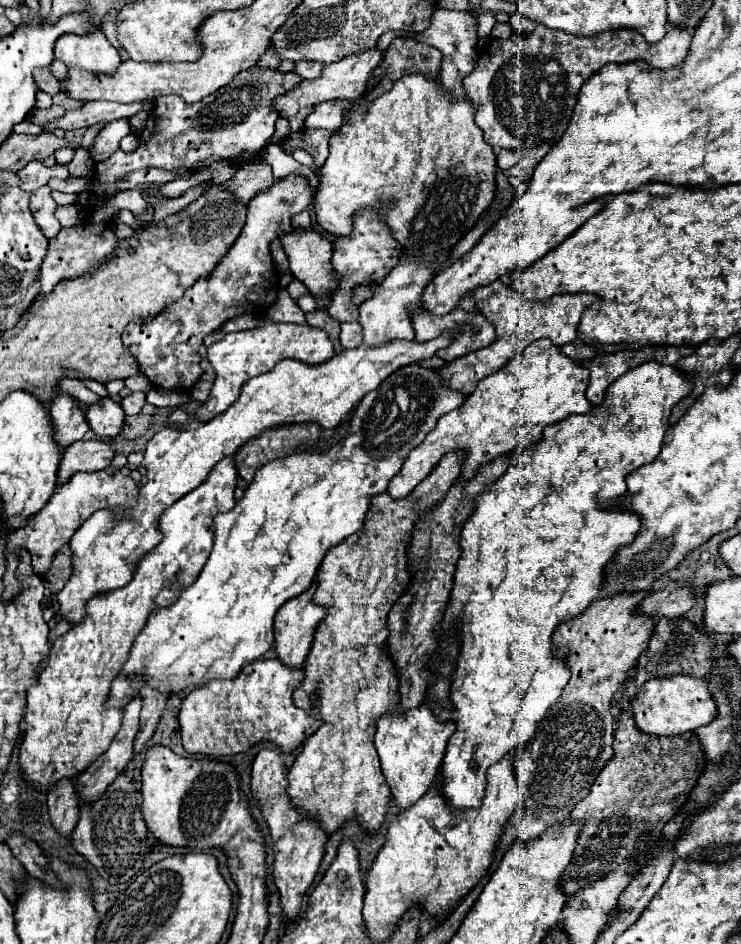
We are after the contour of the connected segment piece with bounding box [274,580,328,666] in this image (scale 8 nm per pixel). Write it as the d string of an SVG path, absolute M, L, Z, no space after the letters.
M318 580L312 582L312 586L302 592L300 596L284 602L280 606L280 610L276 612L276 618L274 618L274 648L276 648L276 654L278 658L284 658L284 662L288 662L288 666L302 666L308 652L310 652L310 646L312 646L312 640L314 640L314 632L318 628L318 624L324 620L324 616L328 614L328 608L326 606L320 606L314 602L314 592L316 592L316 586L318 586Z

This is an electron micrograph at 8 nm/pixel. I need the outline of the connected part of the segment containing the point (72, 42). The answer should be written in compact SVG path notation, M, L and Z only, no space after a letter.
M100 30L92 36L88 34L88 38L64 34L54 46L54 58L62 60L66 68L80 68L92 74L114 74L122 62Z

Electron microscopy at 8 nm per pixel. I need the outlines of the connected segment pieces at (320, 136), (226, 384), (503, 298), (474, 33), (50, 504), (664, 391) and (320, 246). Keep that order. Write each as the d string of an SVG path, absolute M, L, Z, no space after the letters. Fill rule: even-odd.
M298 130L290 136L290 140L284 144L284 152L292 154L294 148L304 148L312 154L316 166L322 166L326 156L328 156L328 140L330 140L332 134L324 132L324 130L316 130L316 132L310 132L310 130Z
M264 322L264 326L252 328L252 330L240 330L240 332L228 332L224 334L222 340L214 342L208 346L208 362L216 370L216 380L212 386L212 392L208 400L204 402L204 410L198 412L198 420L208 422L216 414L224 412L238 396L240 396L240 386L256 376L272 370L272 366L280 358L300 358L302 362L316 364L316 362L326 362L334 354L332 340L322 328L310 326L310 324L290 324L290 322Z
M496 280L494 284L488 284L488 286L476 288L476 306L480 306L480 312L486 318L496 318L496 326L494 326L496 342L488 348L468 354L466 358L448 362L440 370L440 374L444 376L448 386L452 386L456 390L464 390L464 394L468 396L470 392L474 392L476 384L482 378L486 378L492 372L506 366L518 352L522 352L534 340L546 336L546 338L552 338L552 342L556 342L560 346L576 340L578 320L584 314L584 310L594 302L600 302L600 298L596 294L556 294L546 300L524 300L520 294L516 294L516 290L512 286L506 286L500 280ZM512 318L516 318L516 322L512 322Z
M434 10L430 26L423 32L412 33L411 37L434 46L442 52L442 70L440 70L440 82L448 86L448 90L456 90L456 94L464 94L462 90L462 78L474 70L476 66L476 40L478 40L478 22L470 12L454 12L454 10Z
M108 466L100 472L78 472L68 482L58 486L54 496L46 502L46 506L28 518L26 526L20 526L8 534L8 546L12 550L26 548L32 558L32 568L36 574L42 574L42 570L48 568L52 562L52 556L60 546L70 542L74 532L82 526L82 522L92 516L100 508L112 508L112 506L134 506L138 502L138 486L130 476L124 476L120 468Z
M644 362L632 370L628 370L626 374L622 374L616 382L612 382L612 386L608 386L604 400L594 406L588 414L570 414L568 418L550 424L544 428L542 438L534 444L528 446L526 450L522 450L520 454L512 456L506 472L492 482L490 486L484 488L484 492L480 492L478 496L474 496L472 500L472 514L468 516L468 520L462 526L462 534L460 534L460 548L462 548L462 556L458 560L458 568L456 568L456 576L454 576L454 588L452 588L452 596L450 596L450 604L448 604L448 612L446 612L446 624L452 618L460 618L460 656L458 656L458 666L452 674L452 684L450 684L450 700L454 704L454 712L444 712L438 706L434 706L436 714L442 720L454 720L456 722L456 732L448 738L448 746L446 746L446 756L444 756L444 764L442 764L442 782L444 782L444 796L448 798L450 806L454 808L478 808L484 796L484 786L486 786L486 770L498 762L498 758L502 758L508 750L524 750L524 746L530 742L530 738L534 736L534 730L538 726L538 722L544 718L546 710L558 700L558 696L562 694L568 678L570 678L570 670L564 664L564 650L558 652L558 658L554 658L552 654L552 632L558 628L560 622L564 620L572 620L576 616L580 616L590 604L592 600L596 600L600 596L602 590L602 570L604 564L612 558L612 554L622 546L628 544L636 532L640 530L640 518L636 518L636 514L630 512L596 512L594 502L596 500L614 500L618 496L622 496L626 492L624 486L624 478L648 464L654 462L654 458L660 454L662 450L662 440L664 434L670 426L668 416L672 412L672 408L688 396L688 392L692 390L692 382L686 376L686 372L682 372L676 366L666 366L660 362Z
M314 230L292 232L280 236L286 256L290 260L290 272L302 280L314 296L332 294L336 278L332 278L332 242L316 234Z

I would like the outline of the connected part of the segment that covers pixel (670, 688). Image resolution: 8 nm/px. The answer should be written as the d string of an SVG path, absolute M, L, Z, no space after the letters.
M680 674L670 678L652 678L642 684L632 700L632 714L636 726L642 732L654 736L674 736L682 732L692 732L712 722L716 718L716 704L708 690L706 678L692 678Z

